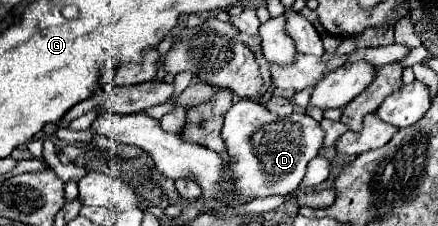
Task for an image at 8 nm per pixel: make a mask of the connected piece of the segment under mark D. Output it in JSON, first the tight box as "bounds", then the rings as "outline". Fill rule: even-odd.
{"bounds":[221,98,323,200],"outline":[[[247,98],[229,108],[221,136],[227,144],[237,200],[291,194],[303,180],[307,162],[315,158],[323,146],[321,126],[307,114],[293,112],[291,118],[279,118],[265,106]]]}

